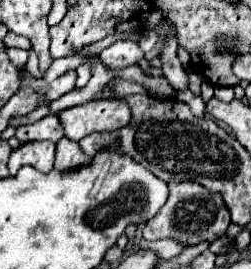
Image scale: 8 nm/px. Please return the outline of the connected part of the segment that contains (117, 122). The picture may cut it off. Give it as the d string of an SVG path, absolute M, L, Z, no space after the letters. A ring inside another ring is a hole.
M93 99L59 113L65 137L79 141L93 131L115 131L129 123L131 109L125 99Z

